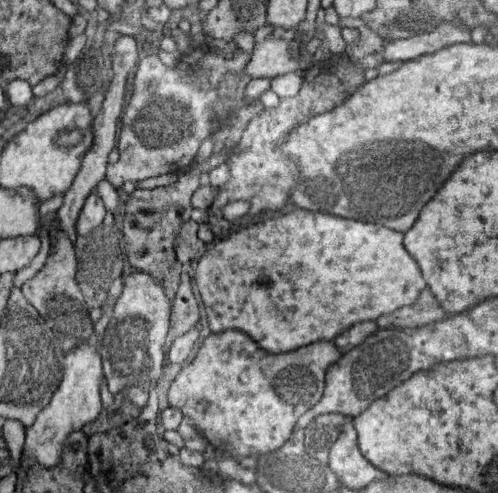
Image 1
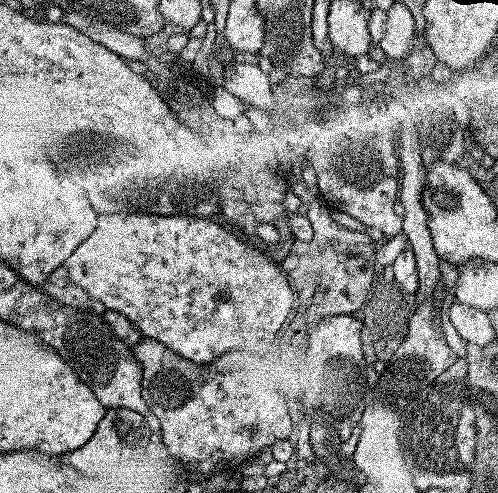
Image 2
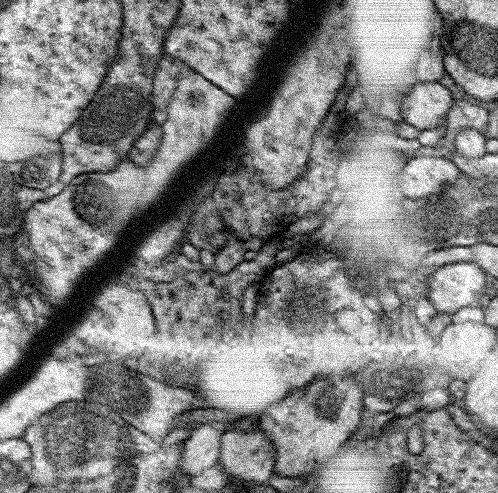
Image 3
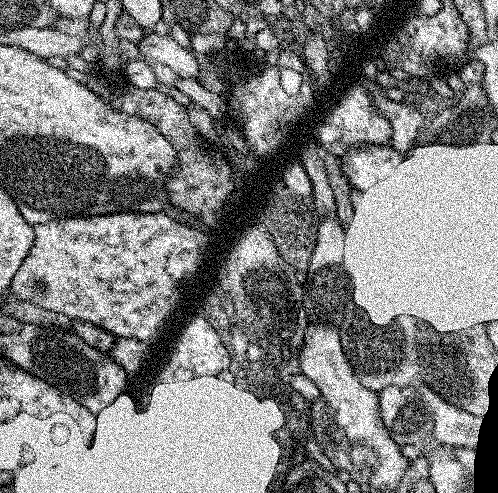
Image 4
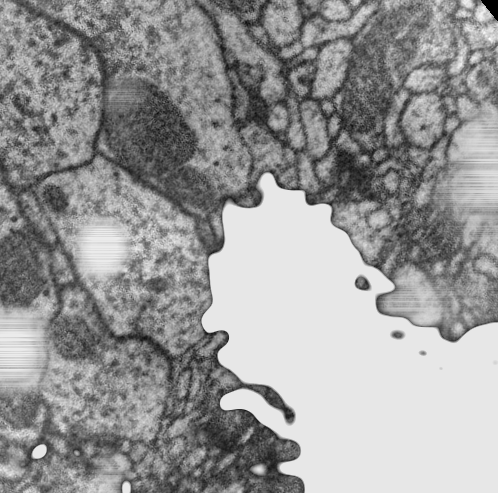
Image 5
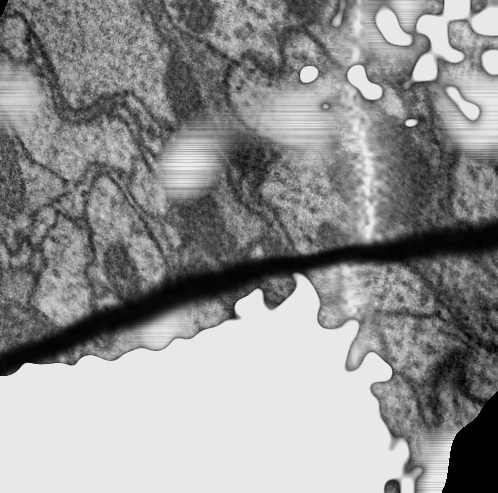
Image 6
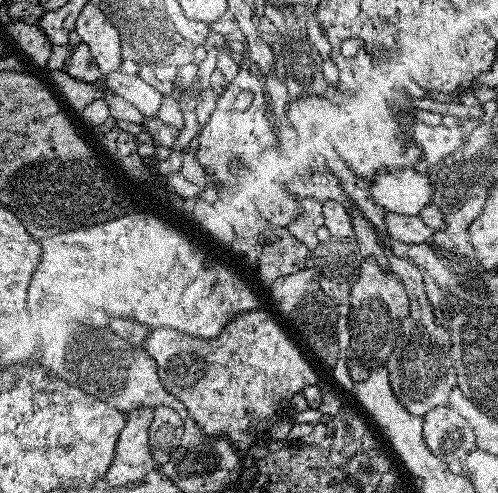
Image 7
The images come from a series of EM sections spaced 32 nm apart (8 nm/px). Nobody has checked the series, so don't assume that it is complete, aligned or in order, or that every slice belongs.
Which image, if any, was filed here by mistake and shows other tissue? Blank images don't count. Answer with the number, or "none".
6

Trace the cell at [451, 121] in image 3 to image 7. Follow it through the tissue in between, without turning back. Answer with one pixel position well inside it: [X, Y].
[26, 6]

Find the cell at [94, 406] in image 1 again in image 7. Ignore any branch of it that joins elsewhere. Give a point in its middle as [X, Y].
[401, 437]

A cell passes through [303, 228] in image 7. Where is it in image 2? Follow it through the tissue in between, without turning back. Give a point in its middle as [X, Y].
[388, 254]

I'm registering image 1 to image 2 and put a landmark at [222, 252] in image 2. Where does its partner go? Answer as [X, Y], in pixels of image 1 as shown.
[275, 240]

